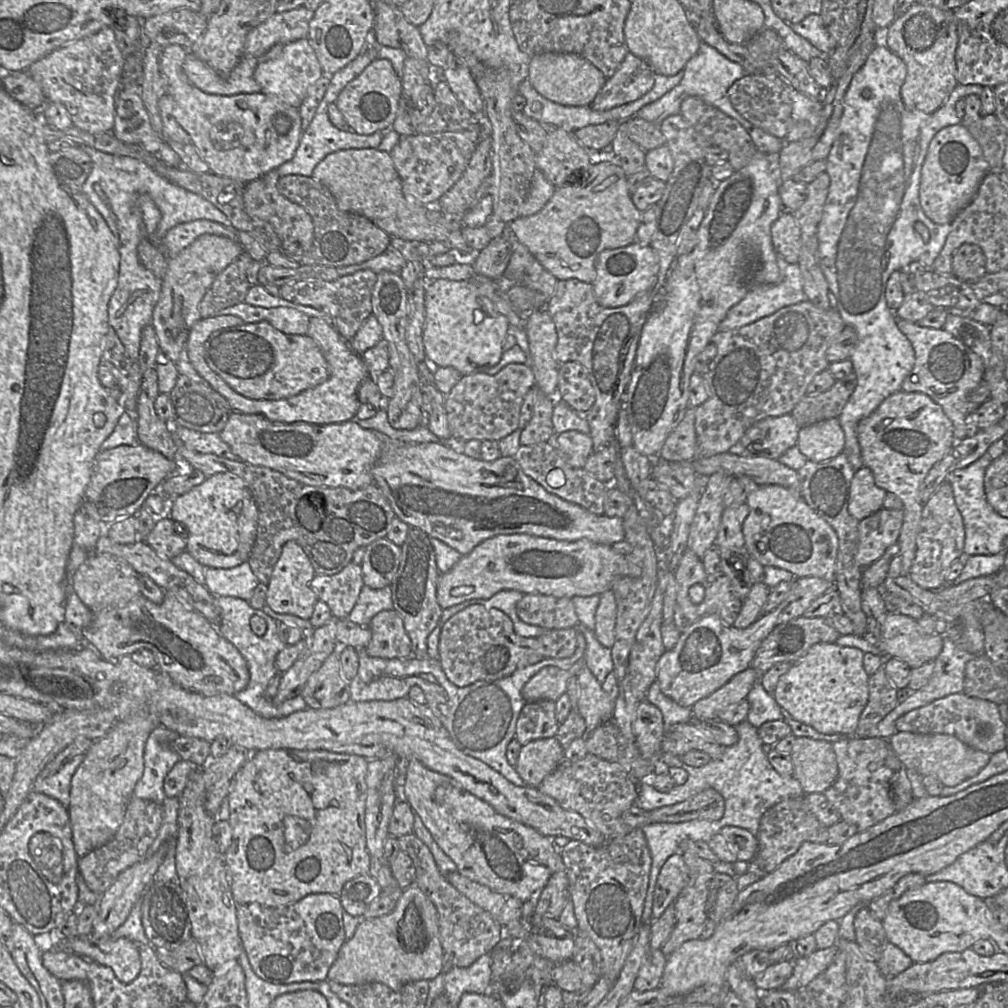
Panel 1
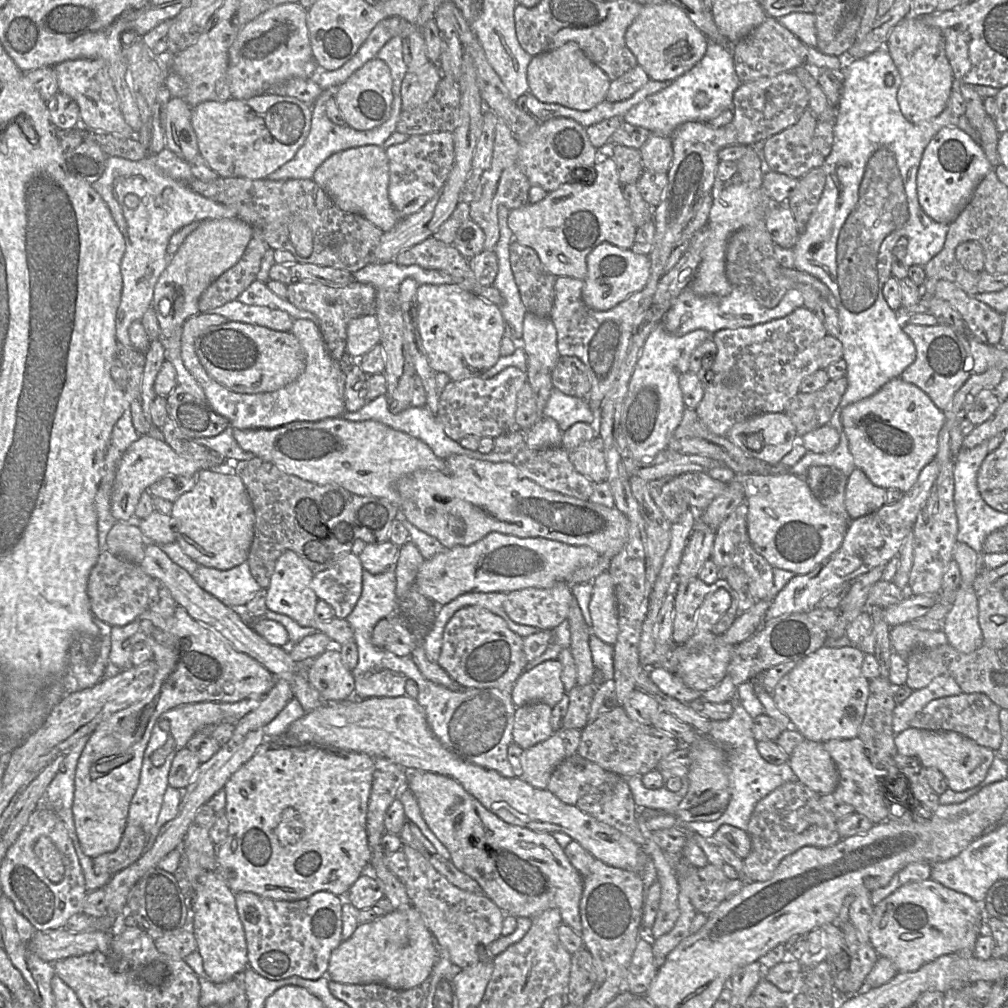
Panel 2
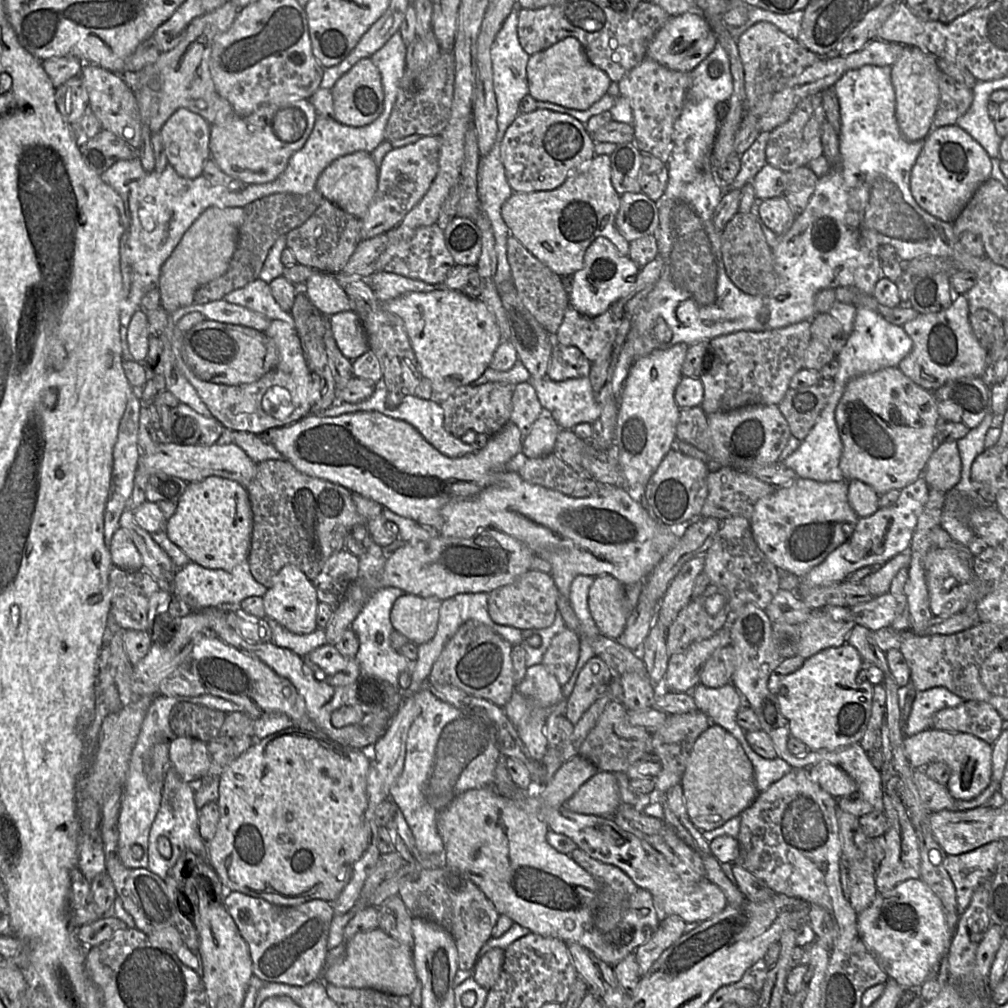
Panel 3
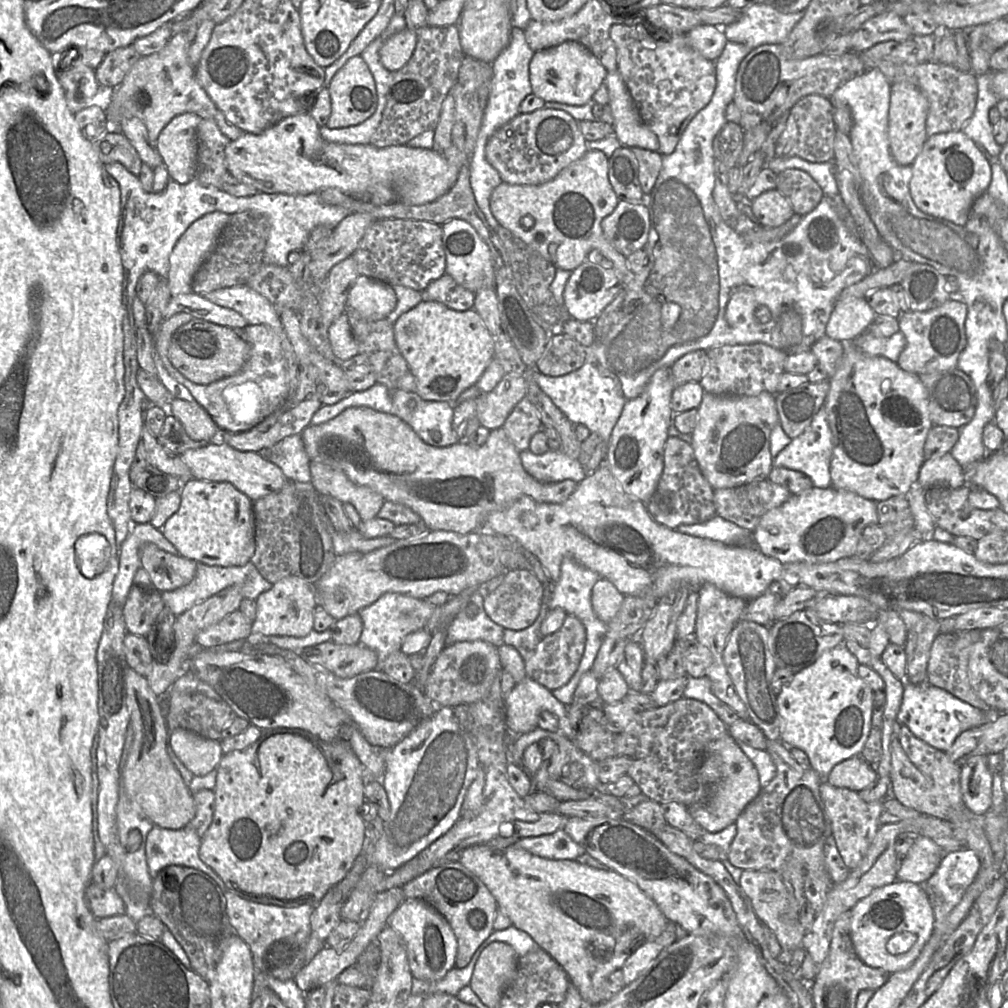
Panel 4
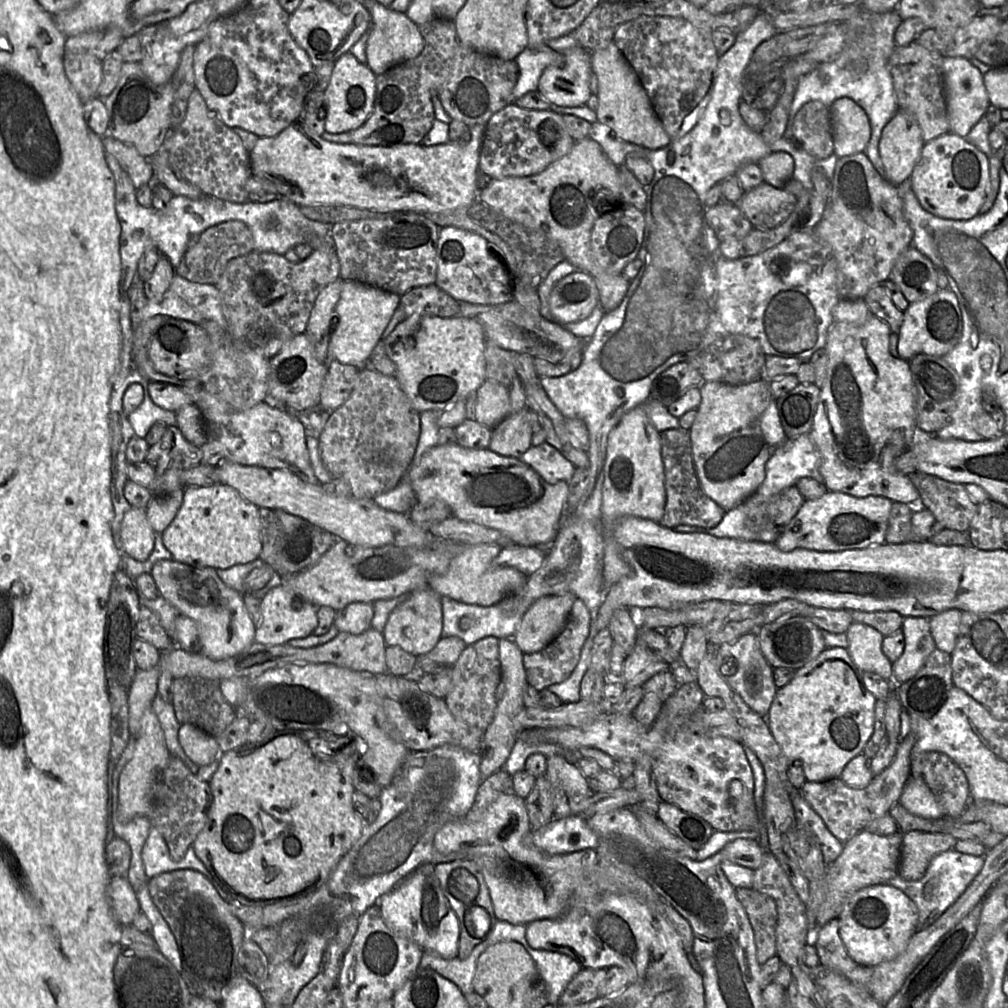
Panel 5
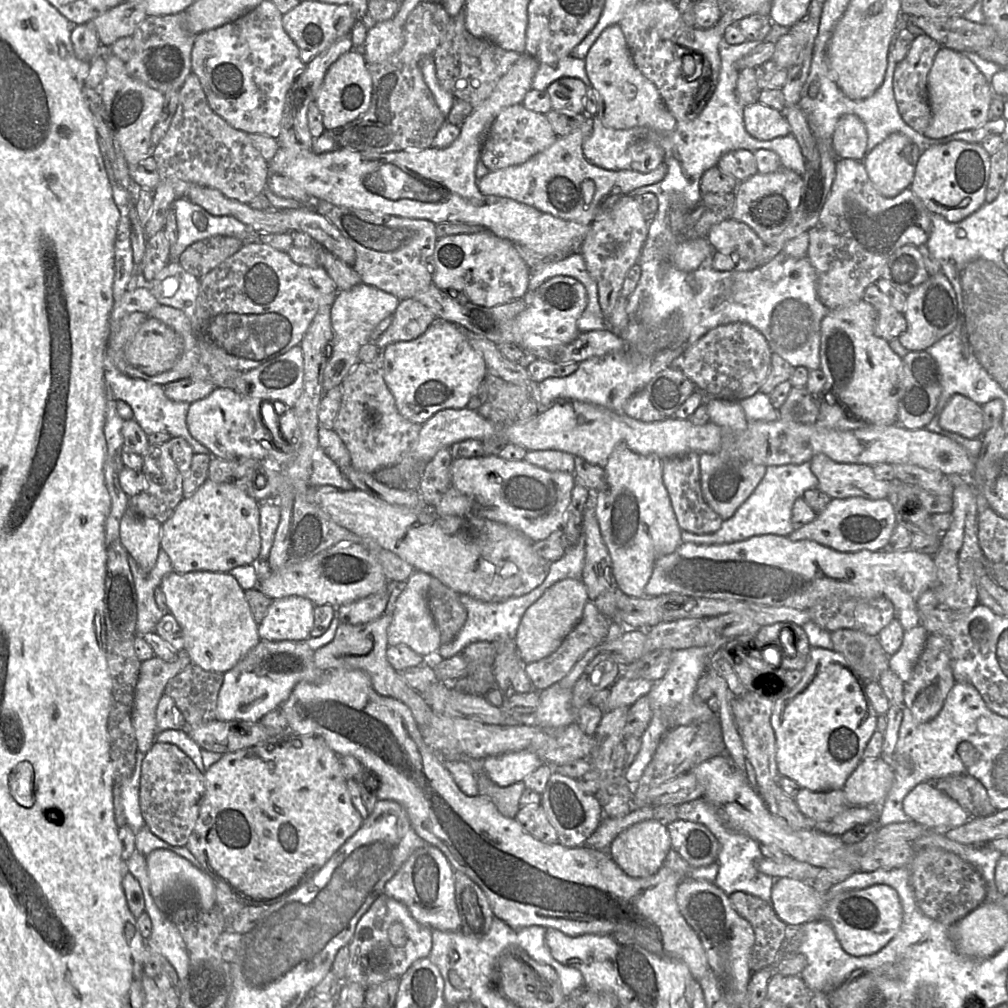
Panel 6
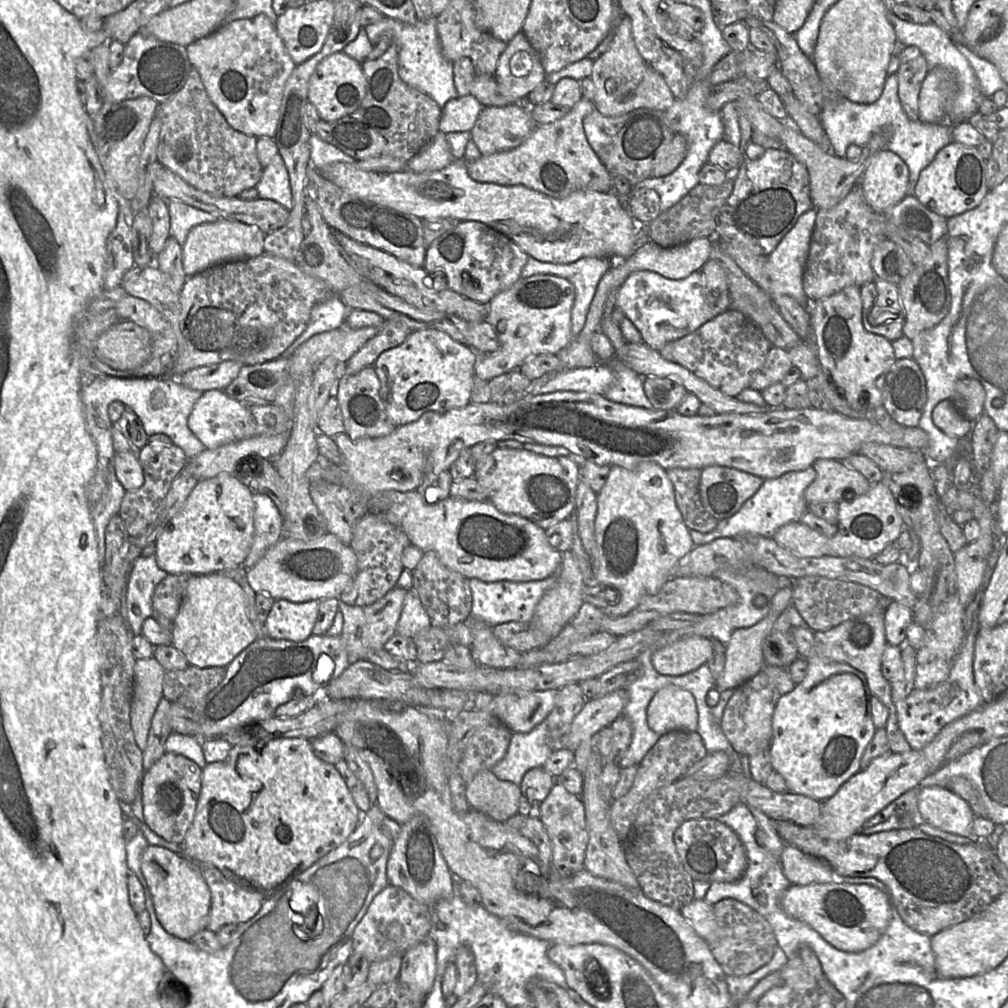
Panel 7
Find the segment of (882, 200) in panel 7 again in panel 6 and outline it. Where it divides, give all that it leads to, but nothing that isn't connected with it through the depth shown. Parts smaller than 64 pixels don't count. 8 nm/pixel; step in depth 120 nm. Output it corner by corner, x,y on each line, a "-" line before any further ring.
892,133
862,161
877,191
885,197
895,197
910,188
921,154
910,138

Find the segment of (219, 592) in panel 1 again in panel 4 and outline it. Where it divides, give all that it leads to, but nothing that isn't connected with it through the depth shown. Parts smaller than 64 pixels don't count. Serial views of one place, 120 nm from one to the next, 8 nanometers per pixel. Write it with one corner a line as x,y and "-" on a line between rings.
250,561
243,566
209,566
197,563
195,576
190,583
175,590
161,592
161,596
165,605
178,617
195,604
201,603
231,586
239,587
244,598
256,600
260,594
270,590
273,584
263,578

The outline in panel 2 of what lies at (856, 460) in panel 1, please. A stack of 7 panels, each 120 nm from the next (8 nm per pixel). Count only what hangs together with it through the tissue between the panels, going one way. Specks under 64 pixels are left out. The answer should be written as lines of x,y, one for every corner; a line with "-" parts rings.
884,47
861,59
847,60
841,74
842,90
836,109
833,146
822,165
826,183
804,233
799,235
792,250
794,268
822,281
836,300
840,320
839,339
843,345
842,359
847,364
845,377
848,386
829,422
840,435
838,446
827,453
807,451
798,463
791,469
786,469
803,478
813,466
834,467
847,477
851,475
856,466
841,422
842,410
852,403
873,395
888,381
900,377
916,358
914,343
902,330
902,320
883,297
883,286
892,277
893,249
901,238
905,238
908,242
904,257
904,264
908,268
914,265
924,267
944,246
949,224
938,223
923,211
918,200
916,178
923,152
930,140
943,127
957,126
960,117
947,106
930,121
918,124
908,121
897,101
901,76

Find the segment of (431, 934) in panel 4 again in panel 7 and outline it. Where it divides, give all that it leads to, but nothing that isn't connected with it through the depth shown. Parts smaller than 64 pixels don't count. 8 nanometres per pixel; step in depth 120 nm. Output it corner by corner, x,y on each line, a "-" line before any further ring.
415,815
401,825
388,858
387,878
388,884
402,888
415,900
431,909
440,900
454,895
454,876
440,851
426,816

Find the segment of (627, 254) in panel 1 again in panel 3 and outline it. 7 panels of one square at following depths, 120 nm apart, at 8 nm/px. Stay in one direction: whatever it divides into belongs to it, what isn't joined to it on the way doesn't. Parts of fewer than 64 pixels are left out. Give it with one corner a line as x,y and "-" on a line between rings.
599,237
586,249
583,267
569,278
569,304
585,316
599,316
631,291
639,270
640,267
627,255
619,254
607,238

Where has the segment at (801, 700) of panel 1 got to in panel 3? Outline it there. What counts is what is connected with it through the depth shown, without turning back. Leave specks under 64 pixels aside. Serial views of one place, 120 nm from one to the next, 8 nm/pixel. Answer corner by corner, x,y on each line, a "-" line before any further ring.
845,643
840,647
821,650
807,659
799,670
784,677
775,696
782,715
789,721
790,736
804,742
809,750
835,750
860,742
871,716
874,687
867,680
857,680
862,664
859,652

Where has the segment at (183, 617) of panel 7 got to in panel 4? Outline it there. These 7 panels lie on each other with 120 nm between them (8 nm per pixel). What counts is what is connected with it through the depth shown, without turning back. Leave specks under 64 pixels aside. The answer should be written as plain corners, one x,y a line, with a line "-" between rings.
147,542
140,547
141,567
149,574
154,587
171,591
187,585
196,573
197,562
170,554

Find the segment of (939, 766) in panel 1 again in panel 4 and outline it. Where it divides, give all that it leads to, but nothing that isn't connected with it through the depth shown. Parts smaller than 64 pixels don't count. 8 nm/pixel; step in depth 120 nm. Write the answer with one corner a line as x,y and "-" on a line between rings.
973,755
961,762
960,787
966,807
976,815
984,815
992,801
992,773
988,767
989,755

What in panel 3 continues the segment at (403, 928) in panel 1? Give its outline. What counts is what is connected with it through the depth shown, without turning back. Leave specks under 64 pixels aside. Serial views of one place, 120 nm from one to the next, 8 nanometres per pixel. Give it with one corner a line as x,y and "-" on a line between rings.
379,927
356,934
345,941
345,946
344,959
323,972
322,979
326,984
347,988
371,988
400,996
409,996
418,984
412,948
392,938

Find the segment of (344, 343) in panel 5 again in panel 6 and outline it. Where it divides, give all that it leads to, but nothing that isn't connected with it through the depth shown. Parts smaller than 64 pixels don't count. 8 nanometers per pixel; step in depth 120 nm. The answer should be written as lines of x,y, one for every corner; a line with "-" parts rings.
358,284
349,290
338,291
330,311
333,341
324,370
323,394
340,385
342,380
358,364
360,348
371,341
371,335
377,325
394,313
400,301
391,293
365,284

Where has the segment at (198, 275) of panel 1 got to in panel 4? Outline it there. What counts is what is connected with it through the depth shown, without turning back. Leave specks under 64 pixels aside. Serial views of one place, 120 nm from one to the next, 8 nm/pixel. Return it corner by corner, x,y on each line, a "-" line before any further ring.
222,211
205,214
194,221
179,238
170,255
170,269
166,277
172,296
192,292
195,273
212,253
218,237
230,217
230,214

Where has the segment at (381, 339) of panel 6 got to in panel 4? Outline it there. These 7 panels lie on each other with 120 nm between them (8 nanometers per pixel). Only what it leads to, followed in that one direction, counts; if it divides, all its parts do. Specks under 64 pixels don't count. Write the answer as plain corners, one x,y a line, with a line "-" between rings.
444,274
421,291
422,300
437,301
456,311
474,308
475,293

